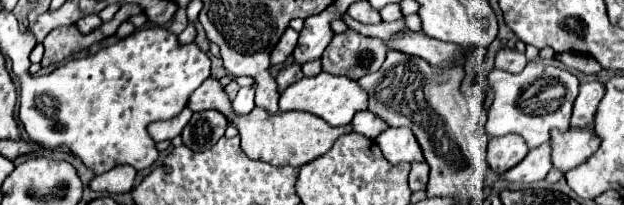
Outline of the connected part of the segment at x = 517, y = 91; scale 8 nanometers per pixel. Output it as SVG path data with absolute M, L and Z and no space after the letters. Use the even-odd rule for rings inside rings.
M531 60L519 74L491 70L487 82L495 90L495 100L487 112L487 130L493 130L495 136L519 134L525 138L529 148L537 148L549 140L551 128L557 130L569 128L571 108L577 98L579 82L575 76L563 74L561 68ZM523 94L525 94L525 106L523 106Z

